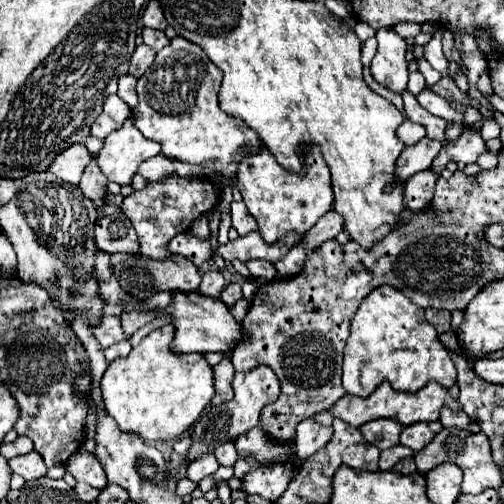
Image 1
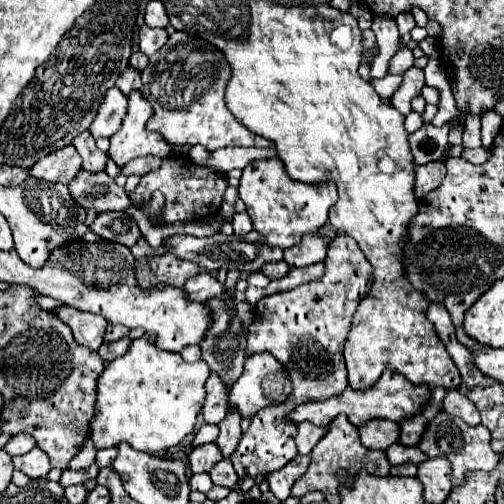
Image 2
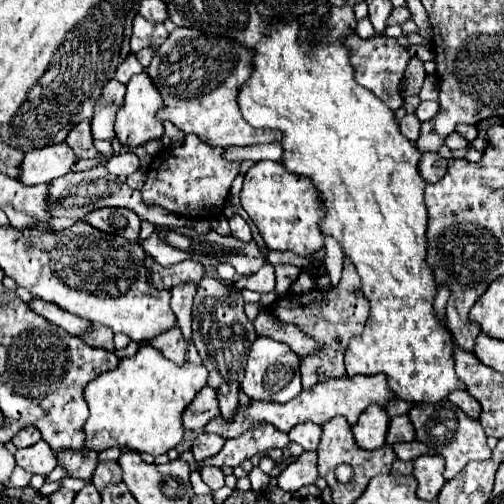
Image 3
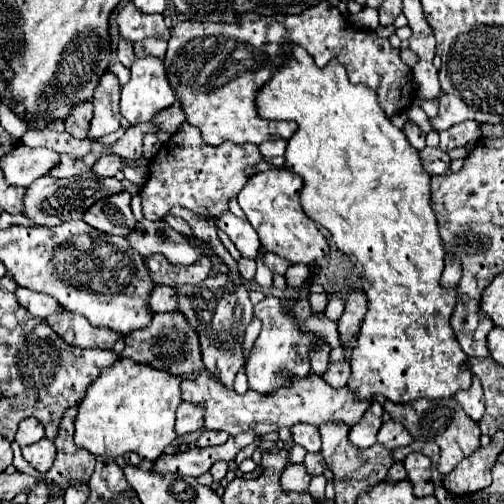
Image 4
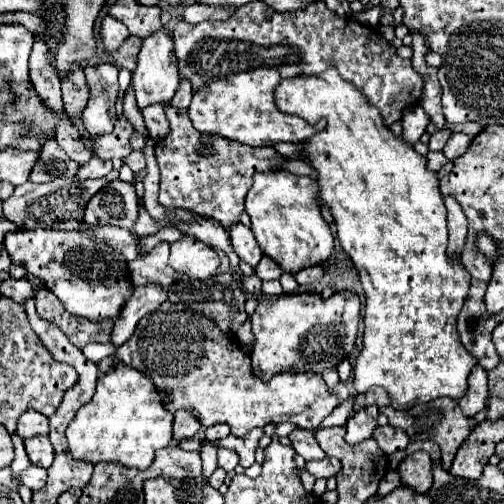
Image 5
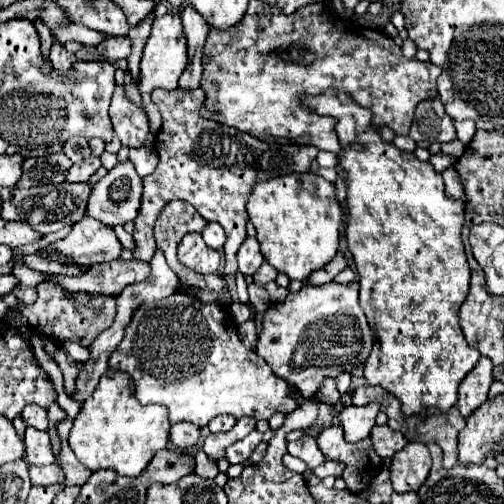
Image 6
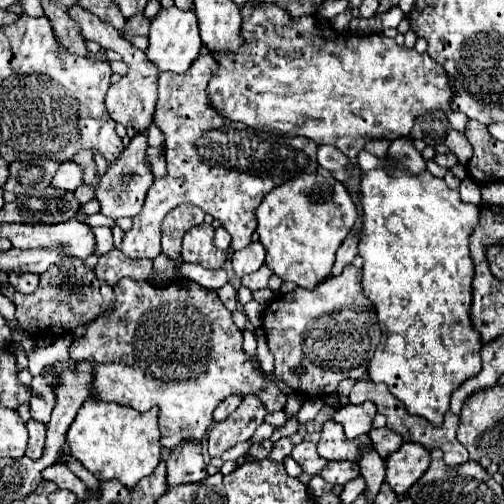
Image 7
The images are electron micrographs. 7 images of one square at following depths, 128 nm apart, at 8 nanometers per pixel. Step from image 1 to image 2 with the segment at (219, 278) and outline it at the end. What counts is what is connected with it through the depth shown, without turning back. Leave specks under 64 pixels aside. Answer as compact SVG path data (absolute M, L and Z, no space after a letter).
M202 270L198 276L188 280L188 284L184 284L184 290L192 296L192 300L208 302L214 296L220 296L224 292L224 286L210 272Z

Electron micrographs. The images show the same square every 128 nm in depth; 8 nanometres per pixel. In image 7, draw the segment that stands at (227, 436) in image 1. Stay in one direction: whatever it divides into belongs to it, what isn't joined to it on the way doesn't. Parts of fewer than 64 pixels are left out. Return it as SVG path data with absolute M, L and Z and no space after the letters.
M354 266L344 268L340 276L320 282L316 288L296 288L290 294L278 296L264 312L264 332L268 338L268 348L276 358L276 376L294 388L296 394L304 398L318 398L334 394L340 380L362 378L366 374L368 362L374 356L374 348L380 342L380 326L376 312L362 294L362 274Z

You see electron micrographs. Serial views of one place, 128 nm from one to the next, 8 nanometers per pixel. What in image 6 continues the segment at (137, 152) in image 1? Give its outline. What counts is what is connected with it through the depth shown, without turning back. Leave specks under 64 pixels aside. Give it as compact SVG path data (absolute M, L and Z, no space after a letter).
M164 14L162 18L154 18L152 22L152 30L150 36L146 40L144 52L142 52L142 60L140 60L140 96L144 106L150 112L152 124L150 124L150 134L156 136L160 130L160 114L156 108L152 108L152 100L150 94L156 88L164 88L164 90L174 90L178 84L178 78L182 76L184 68L186 68L186 38L184 38L184 28L182 28L182 20L178 14Z

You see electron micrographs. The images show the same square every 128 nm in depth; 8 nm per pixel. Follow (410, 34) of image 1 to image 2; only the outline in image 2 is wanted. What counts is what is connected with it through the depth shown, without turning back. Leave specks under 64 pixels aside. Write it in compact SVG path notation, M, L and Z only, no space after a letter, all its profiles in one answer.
M400 14L400 16L396 16L396 24L398 24L398 30L400 30L400 34L408 34L414 26L416 26L416 22L414 22L414 16L412 14Z

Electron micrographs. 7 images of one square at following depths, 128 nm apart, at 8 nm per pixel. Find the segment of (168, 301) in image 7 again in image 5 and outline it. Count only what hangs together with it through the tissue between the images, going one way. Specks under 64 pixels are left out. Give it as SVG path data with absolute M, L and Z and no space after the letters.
M156 310L144 316L136 332L118 348L116 358L152 378L156 388L168 396L166 408L170 412L188 408L204 428L228 424L230 432L238 438L246 436L252 428L280 422L320 428L322 420L340 404L320 374L280 372L266 384L256 380L250 370L250 358L238 340L220 332L212 326L212 320L192 310Z

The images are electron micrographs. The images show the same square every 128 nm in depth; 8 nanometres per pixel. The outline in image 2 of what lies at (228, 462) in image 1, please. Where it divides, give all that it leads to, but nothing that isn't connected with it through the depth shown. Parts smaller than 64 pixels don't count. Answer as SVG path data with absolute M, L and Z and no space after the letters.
M228 408L226 418L218 426L220 426L220 436L216 438L216 444L218 444L220 452L224 454L224 458L228 458L236 450L240 436L242 436L240 416L236 416L236 412L232 412L232 408Z

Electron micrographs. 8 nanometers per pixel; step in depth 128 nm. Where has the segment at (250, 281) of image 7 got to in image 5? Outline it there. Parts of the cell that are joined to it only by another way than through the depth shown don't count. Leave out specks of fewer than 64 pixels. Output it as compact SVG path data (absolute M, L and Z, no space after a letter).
M262 256L260 264L256 266L256 274L262 280L276 280L276 278L282 276L282 270L280 270L280 266L270 256Z

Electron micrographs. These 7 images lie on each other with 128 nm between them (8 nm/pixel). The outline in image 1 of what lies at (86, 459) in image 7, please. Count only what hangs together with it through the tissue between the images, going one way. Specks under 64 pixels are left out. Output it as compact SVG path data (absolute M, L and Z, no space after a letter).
M172 324L150 332L128 356L110 362L100 382L104 406L120 430L136 432L146 442L180 438L214 396L212 368L206 358L200 354L172 352L172 334Z

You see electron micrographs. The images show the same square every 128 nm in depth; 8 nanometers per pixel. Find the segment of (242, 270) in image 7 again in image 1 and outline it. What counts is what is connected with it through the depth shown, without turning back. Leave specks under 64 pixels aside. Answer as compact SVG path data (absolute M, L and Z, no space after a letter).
M232 202L232 224L240 236L246 236L248 232L256 230L256 220L252 218L244 202Z

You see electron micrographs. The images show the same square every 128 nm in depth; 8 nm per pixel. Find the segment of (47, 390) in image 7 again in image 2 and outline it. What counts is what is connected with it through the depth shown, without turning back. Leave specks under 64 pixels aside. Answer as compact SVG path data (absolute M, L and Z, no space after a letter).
M16 434L10 438L10 442L4 446L4 450L10 456L22 456L26 452L30 452L36 446L36 440L32 440L32 436L28 434Z

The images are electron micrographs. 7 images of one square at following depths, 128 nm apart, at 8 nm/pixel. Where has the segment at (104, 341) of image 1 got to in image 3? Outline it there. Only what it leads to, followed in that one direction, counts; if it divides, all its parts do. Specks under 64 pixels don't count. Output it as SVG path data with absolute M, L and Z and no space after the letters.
M34 298L34 302L30 304L32 310L36 310L42 318L46 318L48 322L64 328L68 334L72 336L86 336L90 332L90 320L84 320L68 310L62 310L62 308L56 308L56 304L50 304L50 302L44 302L40 298Z

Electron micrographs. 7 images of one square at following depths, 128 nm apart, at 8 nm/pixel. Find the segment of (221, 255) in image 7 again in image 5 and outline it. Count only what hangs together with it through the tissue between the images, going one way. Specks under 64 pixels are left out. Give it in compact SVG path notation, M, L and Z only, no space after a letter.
M182 236L178 242L170 244L168 266L172 266L180 274L186 274L192 280L204 280L216 274L220 258L204 242Z

